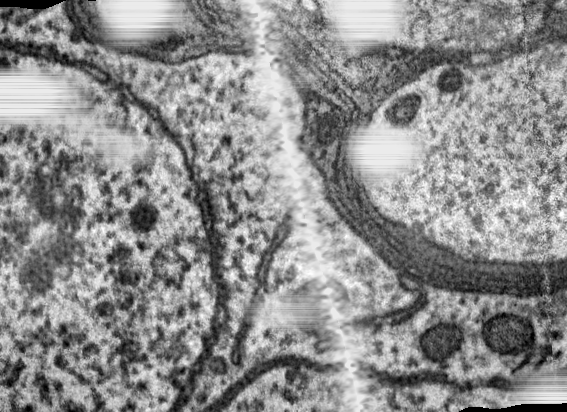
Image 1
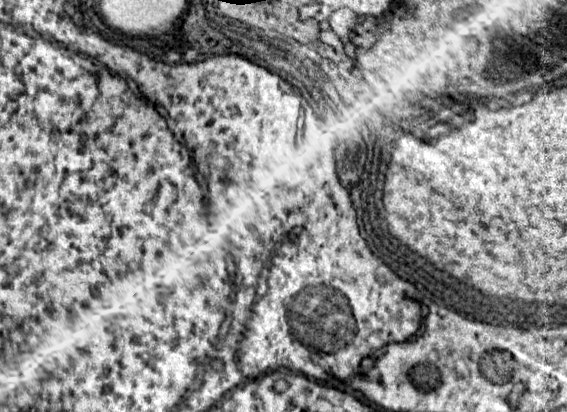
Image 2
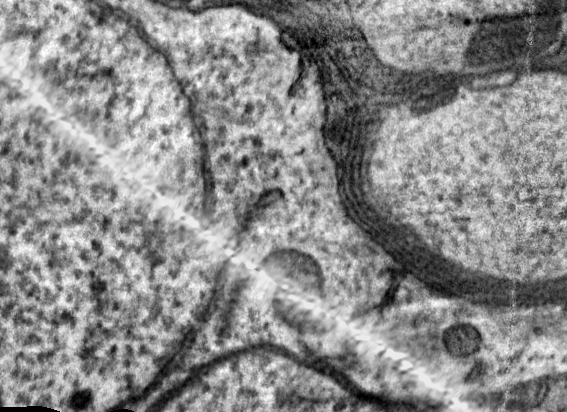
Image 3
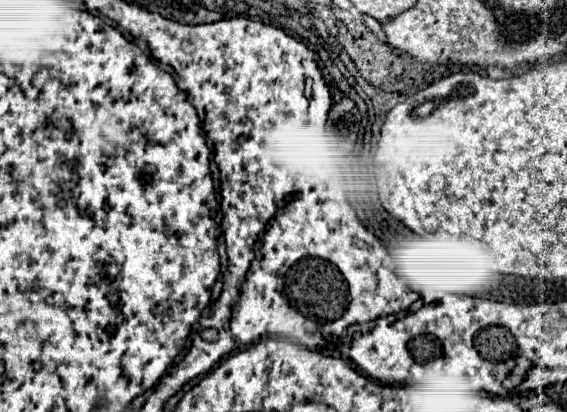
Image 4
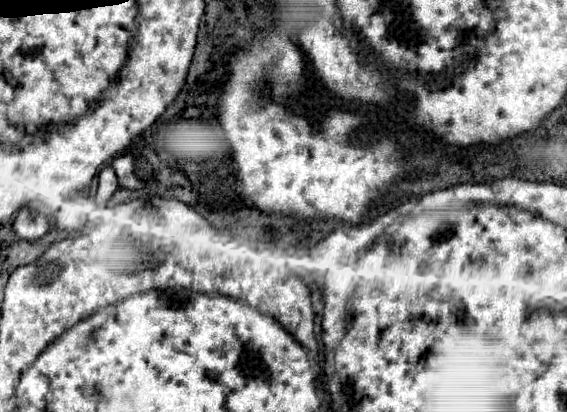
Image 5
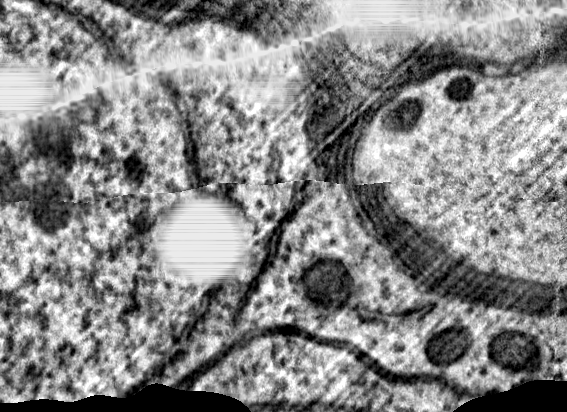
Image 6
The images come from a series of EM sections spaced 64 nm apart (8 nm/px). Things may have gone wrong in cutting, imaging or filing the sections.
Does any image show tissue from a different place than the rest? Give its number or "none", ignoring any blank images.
5

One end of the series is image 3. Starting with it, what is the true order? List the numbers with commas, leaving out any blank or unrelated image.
3, 2, 4, 1, 6

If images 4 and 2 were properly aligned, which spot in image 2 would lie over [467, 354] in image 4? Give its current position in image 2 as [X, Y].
[471, 382]

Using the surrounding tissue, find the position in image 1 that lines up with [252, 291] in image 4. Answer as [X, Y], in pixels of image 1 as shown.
[261, 318]

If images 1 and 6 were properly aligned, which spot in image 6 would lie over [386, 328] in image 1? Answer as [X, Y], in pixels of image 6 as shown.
[393, 326]

